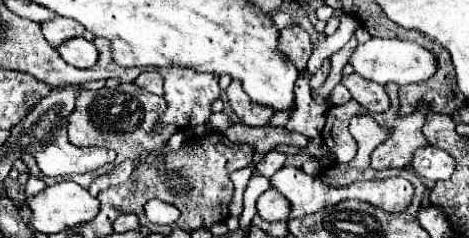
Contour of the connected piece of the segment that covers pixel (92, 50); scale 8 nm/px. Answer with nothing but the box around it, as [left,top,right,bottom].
[57,38,97,68]

